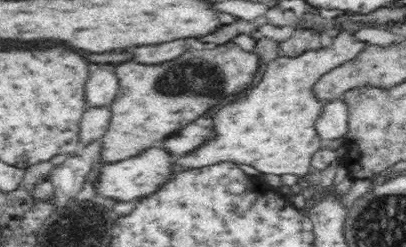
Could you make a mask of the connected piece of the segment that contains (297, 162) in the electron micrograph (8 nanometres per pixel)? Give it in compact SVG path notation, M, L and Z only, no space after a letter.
M345 29L335 37L335 43L331 47L323 49L309 50L297 57L277 57L269 63L263 81L251 89L247 95L243 95L239 101L227 105L223 111L217 113L217 131L219 139L207 145L203 151L193 153L185 157L179 165L185 167L205 167L205 165L215 165L223 161L237 161L237 163L251 163L257 171L263 174L282 176L285 174L303 177L313 171L313 155L321 149L325 149L325 138L317 131L317 121L321 119L327 101L317 98L315 93L316 83L331 69L335 69L359 55L367 47L367 41L361 41L355 31Z

